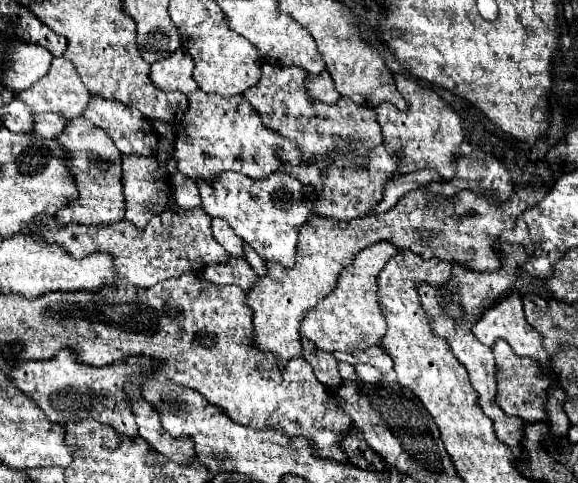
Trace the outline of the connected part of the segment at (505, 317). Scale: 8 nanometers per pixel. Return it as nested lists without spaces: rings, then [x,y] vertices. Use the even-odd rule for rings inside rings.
[[[511,291],[505,299],[499,301],[499,305],[493,305],[493,309],[487,309],[481,319],[477,321],[477,325],[473,325],[473,335],[487,347],[493,347],[497,339],[503,339],[511,345],[511,349],[521,355],[521,357],[531,357],[531,359],[537,359],[541,363],[549,361],[549,355],[545,353],[541,341],[543,337],[529,327],[529,323],[525,321],[525,313],[523,313],[523,303],[521,303],[521,295],[519,291]]]

